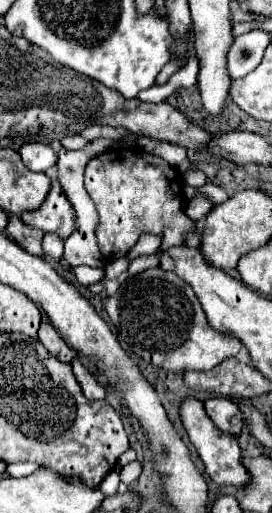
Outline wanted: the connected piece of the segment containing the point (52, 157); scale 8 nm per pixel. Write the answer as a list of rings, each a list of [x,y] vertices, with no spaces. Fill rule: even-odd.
[[[24,143],[20,155],[30,171],[46,171],[56,165],[56,153],[46,143]]]

